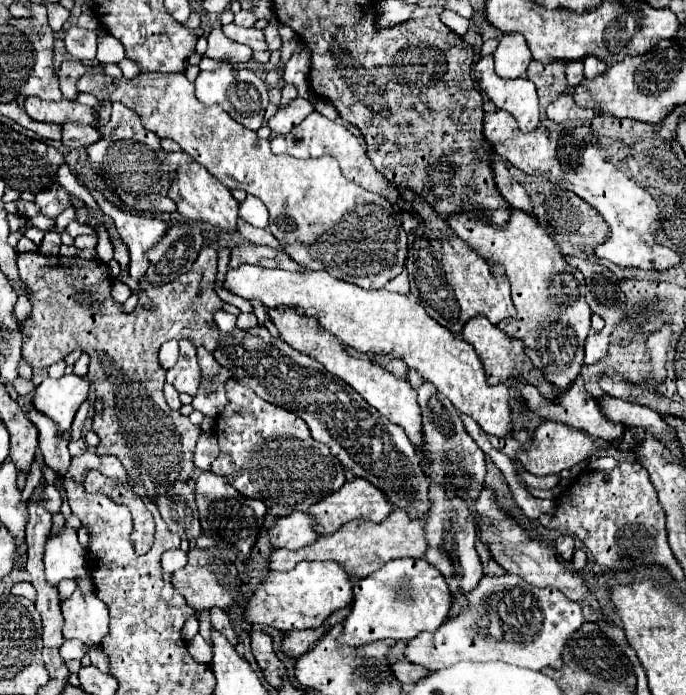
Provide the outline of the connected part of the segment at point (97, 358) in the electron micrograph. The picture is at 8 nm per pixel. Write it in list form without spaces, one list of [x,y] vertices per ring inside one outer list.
[[[204,248],[194,266],[190,268],[190,272],[170,282],[170,286],[142,288],[154,302],[154,308],[152,310],[136,308],[132,314],[124,314],[122,304],[112,300],[110,296],[112,278],[102,262],[84,258],[44,256],[38,252],[24,252],[16,260],[20,278],[28,288],[26,296],[32,304],[30,316],[24,322],[20,322],[22,356],[28,358],[32,368],[48,368],[50,364],[68,356],[76,348],[90,356],[90,382],[96,388],[96,396],[102,398],[104,402],[104,410],[98,416],[94,416],[94,432],[100,436],[96,454],[114,454],[126,468],[130,482],[138,478],[146,486],[150,498],[156,494],[158,480],[190,478],[194,472],[194,446],[202,430],[198,426],[192,426],[186,416],[182,416],[180,412],[172,410],[166,404],[162,394],[162,386],[166,382],[166,370],[158,362],[158,350],[164,342],[172,338],[198,340],[210,352],[218,346],[220,332],[214,328],[214,312],[220,310],[224,302],[214,292],[216,260],[218,260],[216,250]]]

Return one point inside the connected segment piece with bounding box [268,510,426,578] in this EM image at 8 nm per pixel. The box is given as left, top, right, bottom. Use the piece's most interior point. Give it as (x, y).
(361, 546)

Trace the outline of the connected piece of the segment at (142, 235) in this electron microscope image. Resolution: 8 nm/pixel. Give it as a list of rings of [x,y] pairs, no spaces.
[[[90,188],[90,194],[98,202],[100,210],[114,220],[116,230],[120,232],[122,240],[130,250],[130,276],[142,278],[146,270],[146,252],[158,242],[158,238],[162,238],[162,234],[168,228],[166,222],[160,218],[140,218],[134,214],[122,212],[112,202],[108,202],[98,188]]]

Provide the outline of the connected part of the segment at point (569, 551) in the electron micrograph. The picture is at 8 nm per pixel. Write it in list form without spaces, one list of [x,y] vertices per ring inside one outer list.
[[[560,536],[556,540],[556,552],[564,562],[570,562],[574,556],[574,538],[570,536]]]

